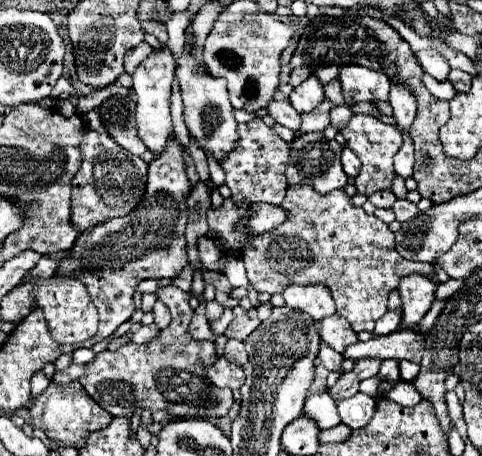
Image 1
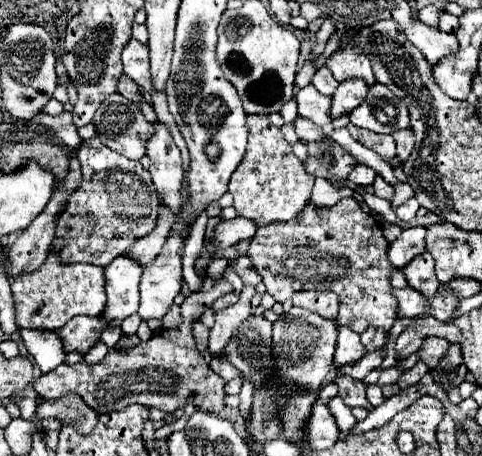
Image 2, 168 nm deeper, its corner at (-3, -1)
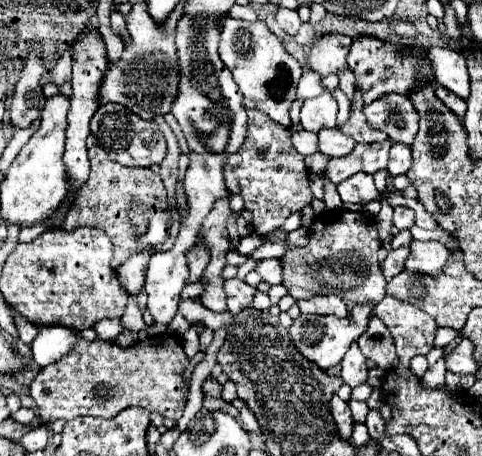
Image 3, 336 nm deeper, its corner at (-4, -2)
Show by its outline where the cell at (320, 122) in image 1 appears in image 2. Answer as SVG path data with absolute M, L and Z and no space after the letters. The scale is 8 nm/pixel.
M351 77L339 83L335 95L333 95L333 107L331 115L339 117L341 113L353 111L357 105L361 105L367 97L367 83L359 77Z

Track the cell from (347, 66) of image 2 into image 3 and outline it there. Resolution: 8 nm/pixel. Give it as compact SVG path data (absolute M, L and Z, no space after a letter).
M328 34L312 46L312 50L308 54L308 64L320 76L338 74L346 66L350 46L352 46L350 36Z

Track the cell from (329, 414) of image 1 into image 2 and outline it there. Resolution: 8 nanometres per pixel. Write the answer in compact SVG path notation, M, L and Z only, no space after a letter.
M333 397L327 405L333 411L333 415L335 415L337 425L339 425L341 431L349 431L349 429L353 429L357 425L357 419L353 417L353 411L343 403L341 397Z

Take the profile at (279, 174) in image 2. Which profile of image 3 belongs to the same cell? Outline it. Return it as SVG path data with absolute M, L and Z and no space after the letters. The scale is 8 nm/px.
M248 110L248 134L242 144L242 148L228 158L228 164L232 166L234 176L240 184L240 196L244 198L244 208L252 214L252 228L256 234L268 234L274 228L280 228L288 216L302 210L306 204L312 202L312 190L308 180L308 168L304 166L302 154L298 154L292 146L288 128L280 126L278 122L272 122L266 118L266 114L258 110Z

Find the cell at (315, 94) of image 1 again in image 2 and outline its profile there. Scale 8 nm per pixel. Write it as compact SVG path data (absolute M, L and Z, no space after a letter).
M307 85L297 93L297 101L299 101L299 115L301 117L319 125L321 129L325 129L325 133L333 131L331 97L321 95L313 85Z

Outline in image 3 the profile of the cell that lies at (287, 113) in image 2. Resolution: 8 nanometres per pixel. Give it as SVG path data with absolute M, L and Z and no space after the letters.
M310 70L302 75L296 87L298 97L316 97L324 92L322 76Z

